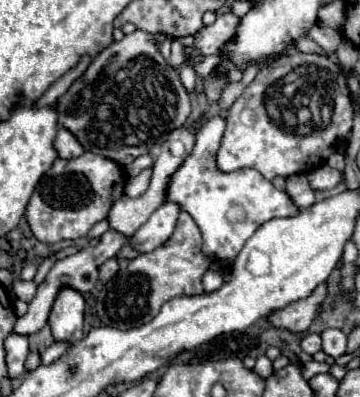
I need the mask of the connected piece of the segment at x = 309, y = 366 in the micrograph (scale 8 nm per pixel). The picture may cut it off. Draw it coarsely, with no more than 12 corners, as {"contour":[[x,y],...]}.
{"contour":[[309,361],[303,365],[303,377],[309,381],[319,373],[329,372],[326,362]]}

